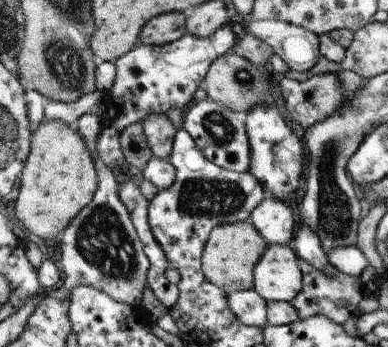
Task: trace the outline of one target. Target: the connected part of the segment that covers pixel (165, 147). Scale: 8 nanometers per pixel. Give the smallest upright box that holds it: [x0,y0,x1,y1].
[142,114,176,159]

